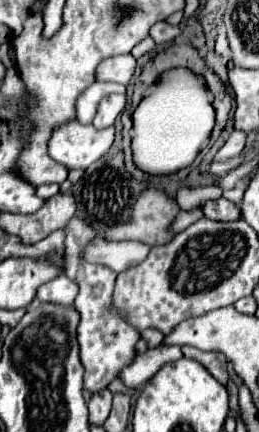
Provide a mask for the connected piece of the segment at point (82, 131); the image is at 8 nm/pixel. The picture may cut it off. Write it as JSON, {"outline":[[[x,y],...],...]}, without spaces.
{"outline":[[[77,118],[61,124],[49,138],[49,156],[59,164],[73,168],[87,168],[105,156],[115,140],[115,128],[97,130],[91,124],[81,124]]]}

